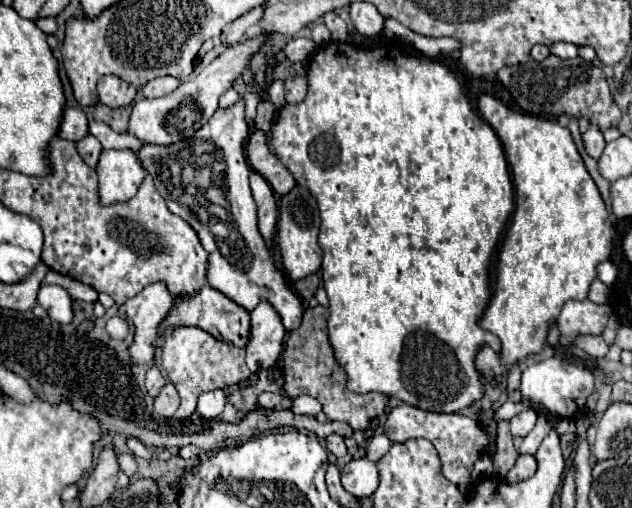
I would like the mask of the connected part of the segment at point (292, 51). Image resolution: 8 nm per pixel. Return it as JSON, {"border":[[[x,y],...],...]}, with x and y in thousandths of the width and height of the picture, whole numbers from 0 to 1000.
{"border":[[[462,77],[456,81],[456,89],[449,93],[449,112],[459,116],[462,124],[475,120],[475,124],[484,124],[494,108],[500,104],[500,85],[494,77]]]}

